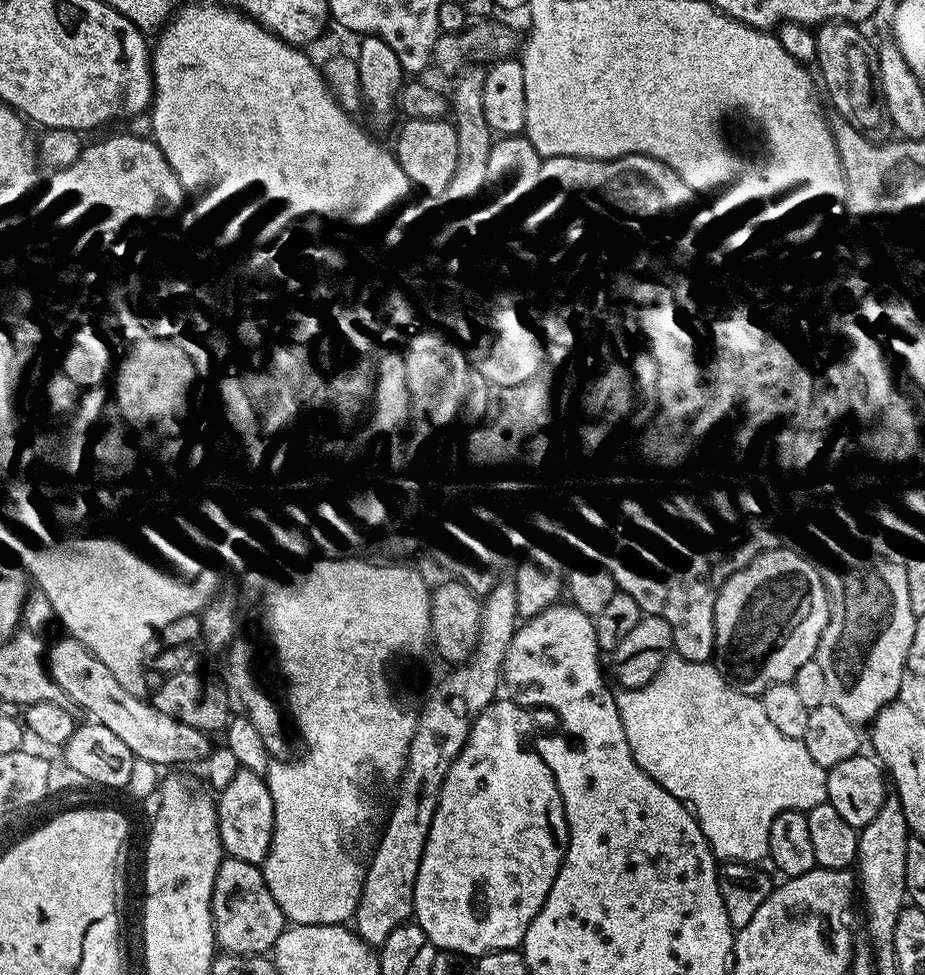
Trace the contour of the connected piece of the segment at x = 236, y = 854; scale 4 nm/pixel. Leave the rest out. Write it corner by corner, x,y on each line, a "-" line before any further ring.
241,768
230,786
218,793
216,817
225,853
234,858
242,858
242,862
263,865
272,845
274,830
274,802
270,798
267,779

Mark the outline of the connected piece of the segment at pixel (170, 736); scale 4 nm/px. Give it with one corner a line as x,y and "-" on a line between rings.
63,638
51,645
48,652
48,664
52,677
58,682
61,693
69,696
80,707
89,712
97,724
106,726
130,746
133,757
145,760
157,766
163,764
192,764
195,760
207,761
214,747
213,737
194,726
186,726
170,714
162,714
147,699
144,700
133,689
122,686
118,678
99,660
85,644
74,639

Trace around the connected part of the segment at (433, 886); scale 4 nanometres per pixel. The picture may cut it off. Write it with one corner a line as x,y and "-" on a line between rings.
497,699
473,720
471,736
466,746
460,751
454,766
450,766
442,782
438,810
434,810
434,822
430,822
430,834
426,838
426,850
418,866
418,878
414,886
414,902
412,903
414,922
426,934
426,938
430,938
430,942
437,950
443,950
448,954
459,954
464,958
469,958
468,956
479,958
485,956
487,952
497,952
499,948
519,949
523,945
526,930
538,914
538,910
542,910
550,894
550,886
554,886
554,878
560,873
560,867
568,849
568,823
560,791
556,788
556,778
539,751
528,745
528,731
532,728
532,720
528,717
529,709
523,703
513,700

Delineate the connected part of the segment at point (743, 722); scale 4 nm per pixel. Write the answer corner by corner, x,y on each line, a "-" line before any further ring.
679,658
669,659
668,663
664,665
664,669
645,688
624,688
617,695
616,705
622,718
626,742
630,742
630,750
634,754
634,762
638,762
638,766
642,766
644,773
650,778
654,778
654,782
658,782
658,786
662,786
670,794
674,794
674,798
678,798
683,804
688,805
697,822
700,823
702,834
708,839
708,845
712,847
712,854
717,861
739,862
756,866
761,863
760,859
768,856
770,826
774,822
774,818
778,818
778,814
783,812
807,813
808,809
827,801
828,773
822,766
818,766
818,762
814,762
814,758
810,758
810,750
806,750
803,740
786,738
786,734
782,734
774,726
774,722
770,722
761,697
741,692
739,687
733,681
731,684
714,665
715,663
712,662
703,664

